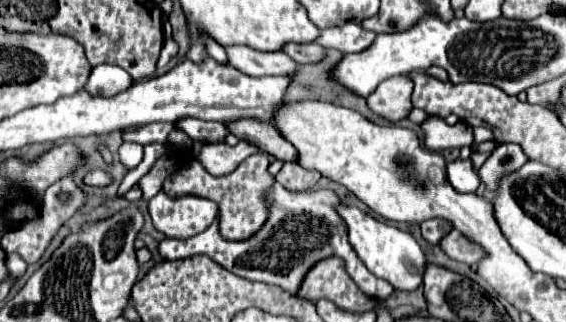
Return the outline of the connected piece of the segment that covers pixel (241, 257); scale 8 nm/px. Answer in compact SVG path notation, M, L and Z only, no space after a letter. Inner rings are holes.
M278 182L272 184L272 188L264 194L266 208L268 208L268 220L264 226L254 232L246 240L224 240L218 228L218 216L216 220L200 234L192 238L164 238L158 244L158 252L164 260L178 260L178 258L192 258L196 254L204 254L222 268L226 268L232 274L240 274L242 278L256 280L256 282L268 282L284 288L290 294L300 292L300 284L304 282L304 276L312 268L312 264L338 256L346 264L348 276L356 282L356 286L372 298L386 300L394 288L364 268L364 262L356 256L352 250L352 244L348 242L348 228L338 214L336 206L340 204L340 198L334 190L310 190L310 192L290 192L282 188Z

